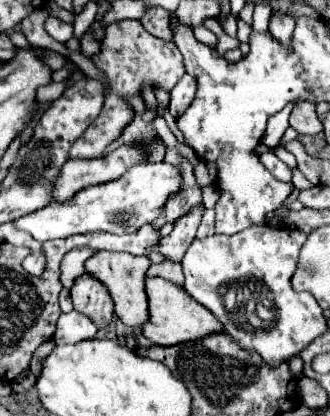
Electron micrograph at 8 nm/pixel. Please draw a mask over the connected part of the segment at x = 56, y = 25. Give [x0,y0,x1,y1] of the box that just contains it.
[45,16,73,44]

